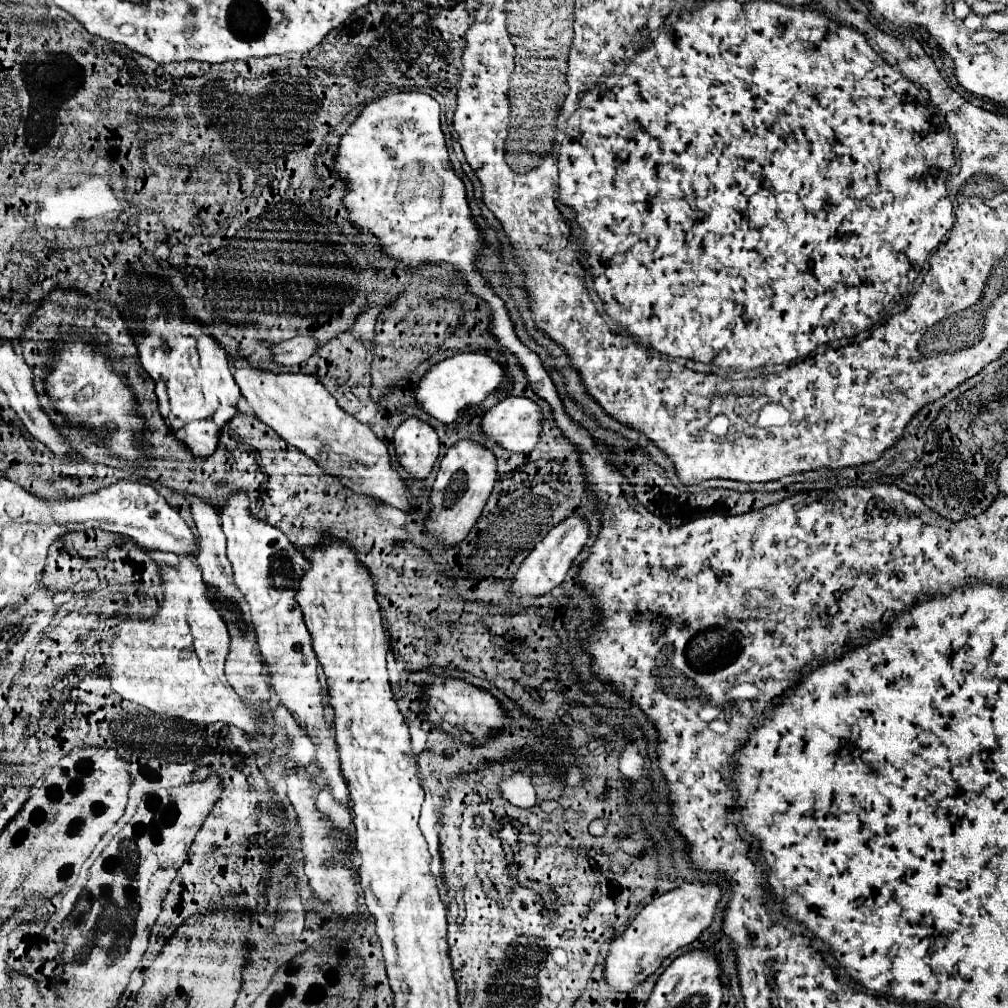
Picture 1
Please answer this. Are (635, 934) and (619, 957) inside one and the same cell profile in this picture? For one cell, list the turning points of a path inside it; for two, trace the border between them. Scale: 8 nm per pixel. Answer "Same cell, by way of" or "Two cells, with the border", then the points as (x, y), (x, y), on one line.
Same cell, by way of (625, 946)

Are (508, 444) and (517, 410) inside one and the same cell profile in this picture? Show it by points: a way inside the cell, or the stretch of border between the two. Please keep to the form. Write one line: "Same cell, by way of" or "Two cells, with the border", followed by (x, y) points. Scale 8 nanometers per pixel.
Same cell, by way of (513, 427)

